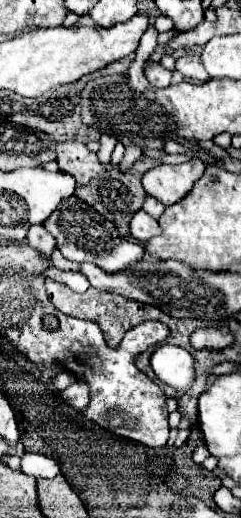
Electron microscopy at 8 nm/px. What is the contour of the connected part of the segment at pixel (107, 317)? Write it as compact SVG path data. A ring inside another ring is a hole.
M46 280L46 292L52 300L52 304L60 310L70 310L70 316L88 316L88 320L94 320L96 324L100 324L102 332L104 332L104 339L108 346L111 348L117 348L122 340L122 334L144 322L144 320L160 320L164 324L168 324L172 328L172 336L168 338L168 342L172 344L180 344L180 346L186 346L188 342L188 334L192 334L196 328L202 328L204 322L202 320L194 320L194 318L188 318L188 320L178 320L178 318L172 318L168 314L164 314L162 310L150 306L150 304L142 304L142 302L134 302L134 300L124 300L122 296L116 296L116 294L110 294L110 292L102 292L102 290L96 290L96 288L88 288L84 294L78 294L74 290L70 290L68 286L60 284L60 282L54 282L54 280Z

